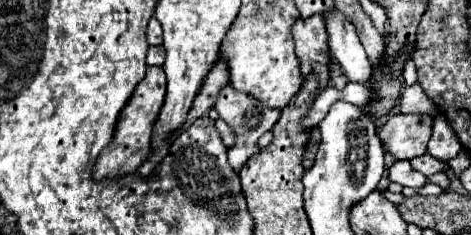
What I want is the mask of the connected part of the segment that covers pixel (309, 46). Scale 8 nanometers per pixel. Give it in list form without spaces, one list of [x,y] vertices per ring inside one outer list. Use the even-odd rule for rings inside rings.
[[[322,18],[296,20],[292,26],[292,38],[296,44],[296,56],[300,60],[302,78],[316,74],[318,76],[318,94],[320,94],[328,86],[326,54],[322,54],[322,50],[328,50],[324,20]]]

